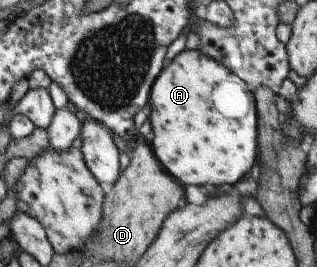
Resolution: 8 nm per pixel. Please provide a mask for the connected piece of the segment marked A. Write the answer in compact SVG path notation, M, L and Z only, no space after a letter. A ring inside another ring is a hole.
M199 49L182 50L166 62L150 86L146 105L149 111L147 120L153 134L148 144L161 166L181 186L234 184L254 166L257 116L252 91L226 66L208 58Z

